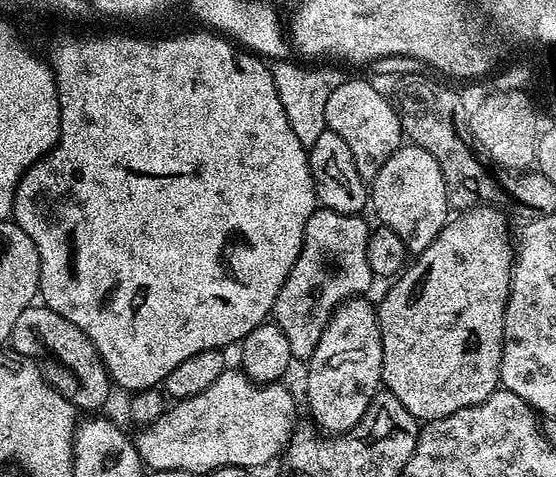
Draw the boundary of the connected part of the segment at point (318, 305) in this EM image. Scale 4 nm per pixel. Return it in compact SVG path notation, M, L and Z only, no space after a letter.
M320 208L309 219L303 236L303 250L299 253L297 263L291 268L281 287L273 310L274 324L279 325L281 331L285 331L285 339L289 339L289 351L292 358L311 358L325 327L331 321L332 313L329 311L331 291L335 287L337 289L345 287L345 285L339 285L343 281L337 281L337 285L329 285L327 295L323 291L319 291L321 279L323 279L321 263L323 263L323 257L327 251L329 251L329 261L331 261L331 257L335 257L335 261L337 261L337 267L339 267L337 279L365 279L366 290L372 288L373 274L367 258L369 225L366 225L362 221L363 219L359 215L335 213L332 209L324 208Z

